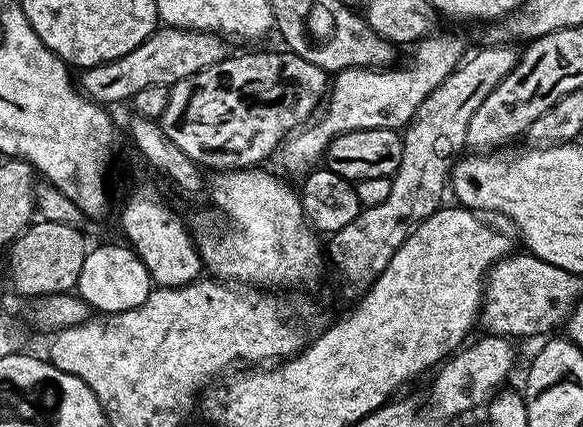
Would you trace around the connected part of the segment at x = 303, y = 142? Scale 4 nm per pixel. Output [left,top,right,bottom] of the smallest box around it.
[275,33,466,171]

